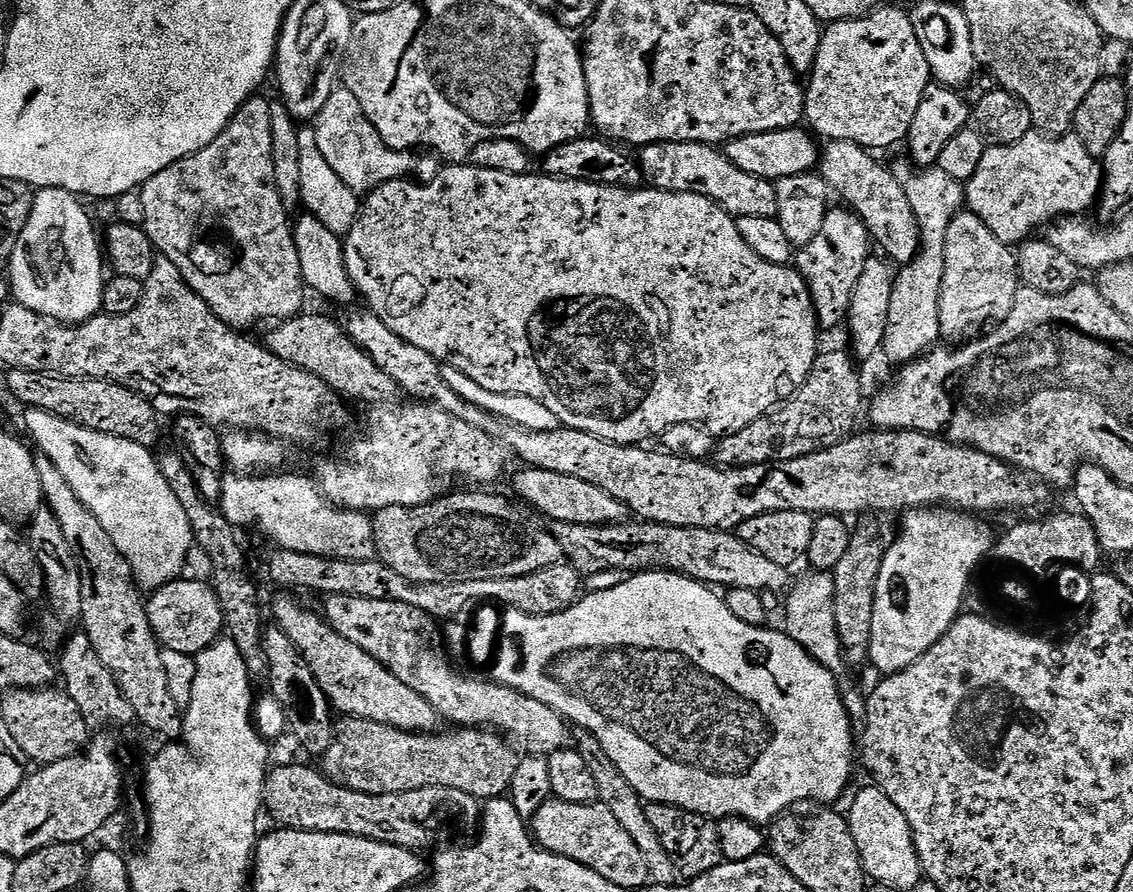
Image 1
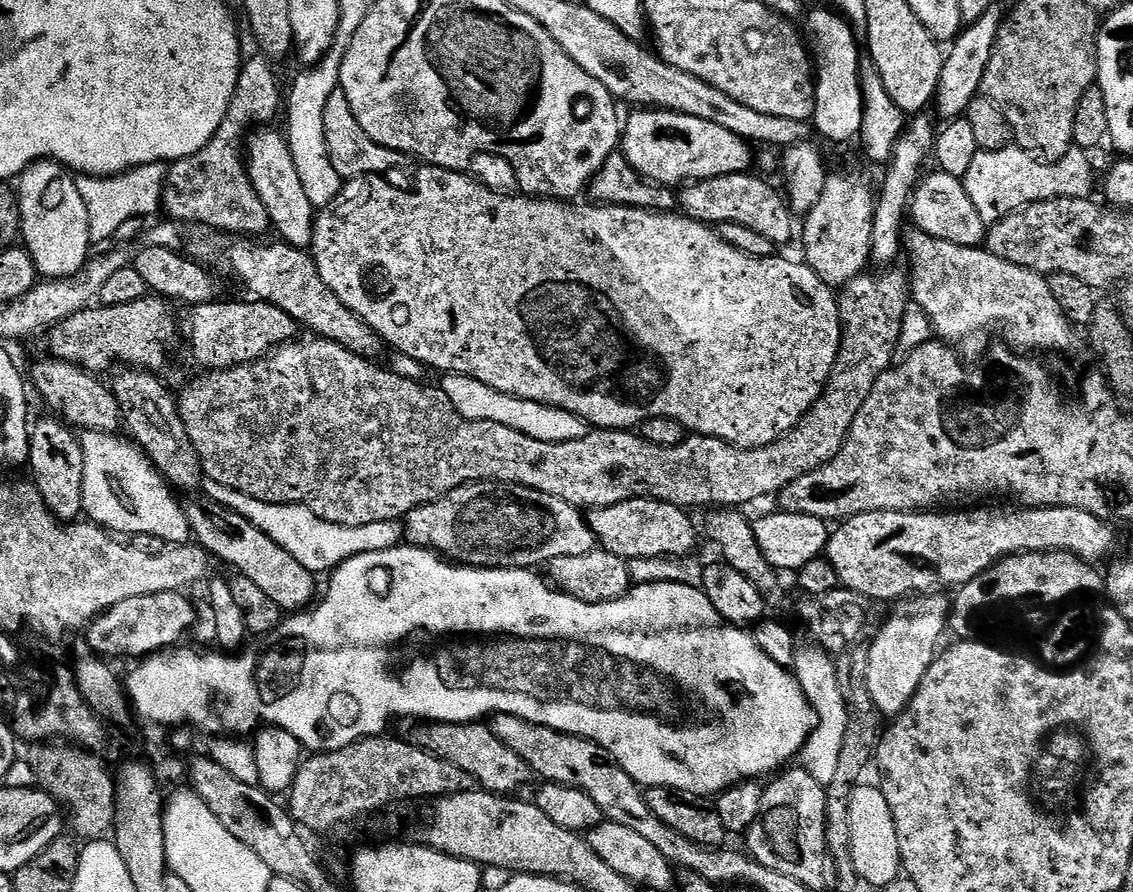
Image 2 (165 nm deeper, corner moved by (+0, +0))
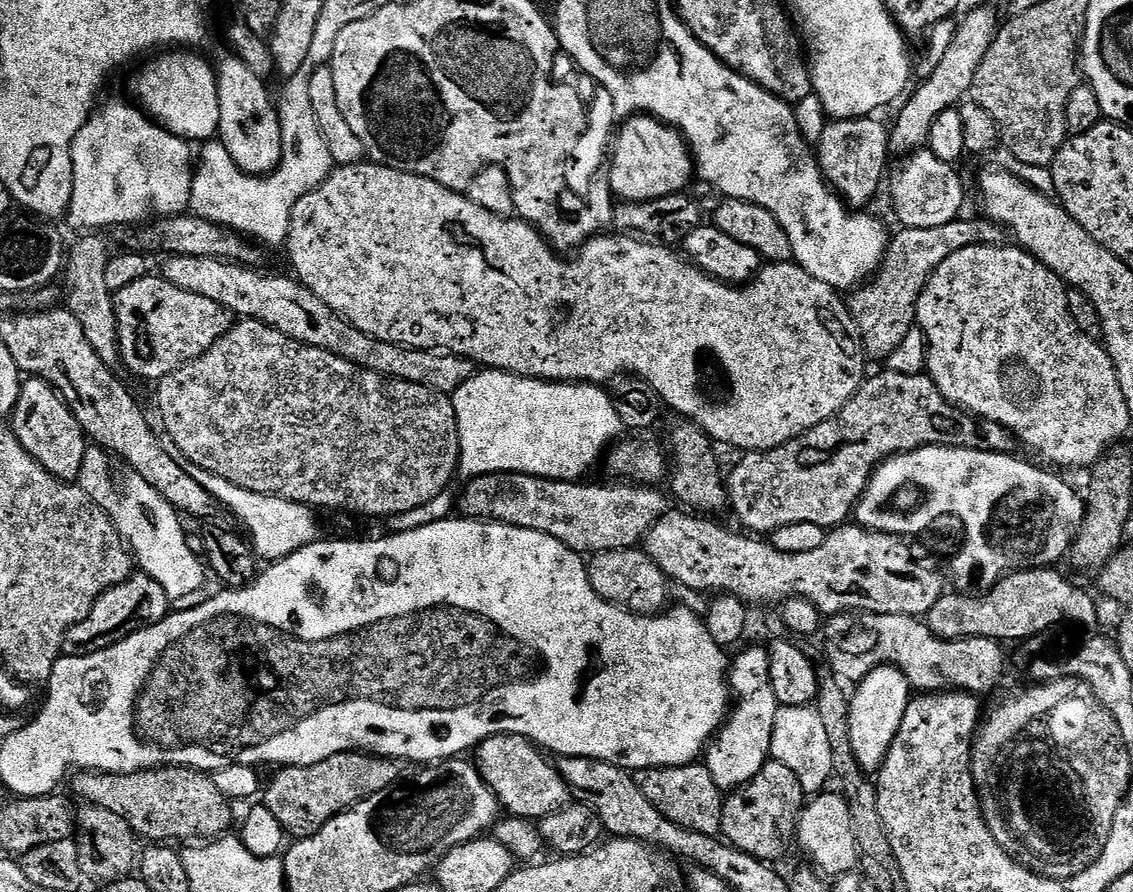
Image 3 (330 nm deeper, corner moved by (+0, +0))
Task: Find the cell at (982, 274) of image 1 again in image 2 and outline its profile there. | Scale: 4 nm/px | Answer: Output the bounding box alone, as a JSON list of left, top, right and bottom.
[911,170,986,248]

